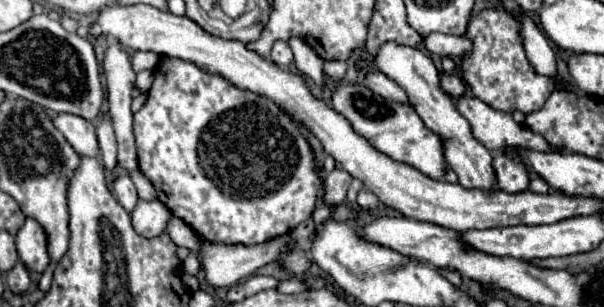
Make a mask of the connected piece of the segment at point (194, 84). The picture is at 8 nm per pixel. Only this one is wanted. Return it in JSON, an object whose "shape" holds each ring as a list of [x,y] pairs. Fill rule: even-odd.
{"shape":[[[160,58],[146,104],[134,114],[138,168],[154,184],[158,200],[206,242],[264,244],[292,232],[312,216],[322,174],[310,142],[294,120],[270,98],[240,90],[222,76],[210,76],[192,62]]]}

